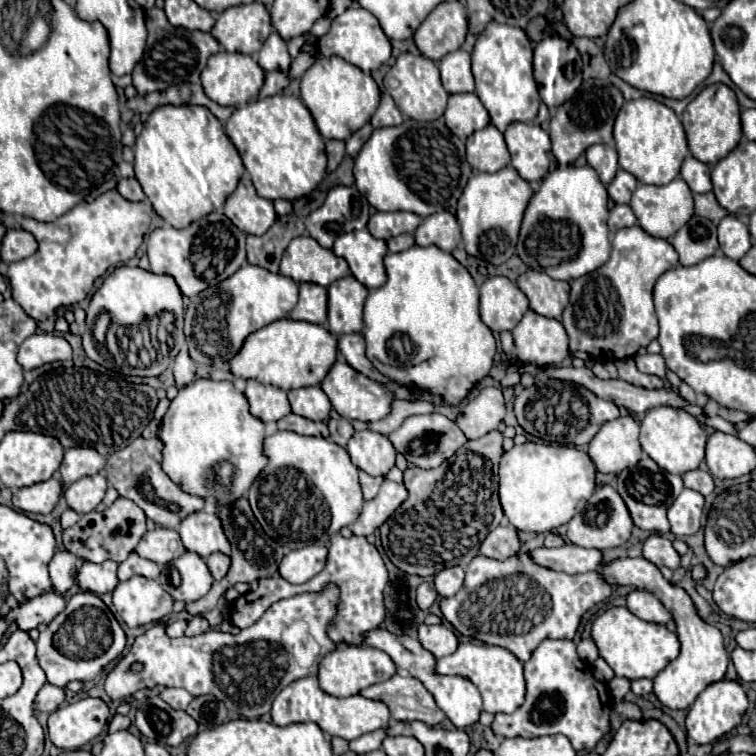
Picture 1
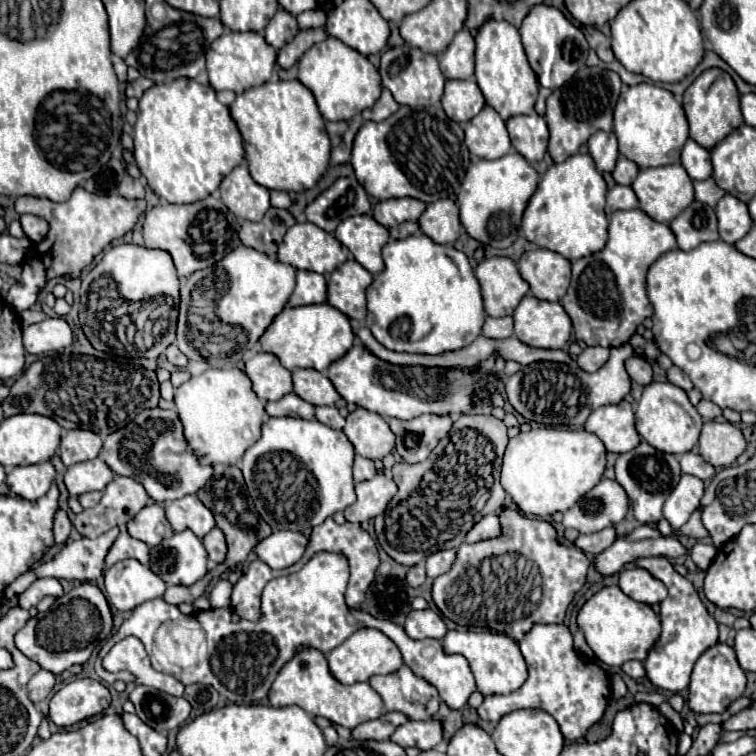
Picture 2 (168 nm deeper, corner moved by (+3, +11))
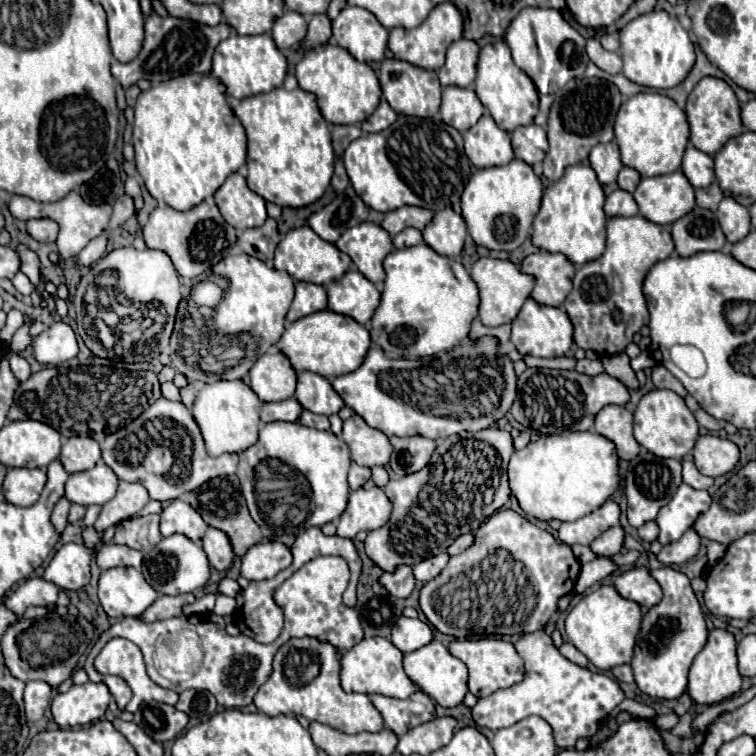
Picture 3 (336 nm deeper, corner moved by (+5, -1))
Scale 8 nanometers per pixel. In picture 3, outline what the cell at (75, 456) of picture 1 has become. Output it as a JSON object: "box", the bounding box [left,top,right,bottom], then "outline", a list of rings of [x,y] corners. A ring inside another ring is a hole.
{"box":[60,436,100,474],"outline":[[[82,436],[68,438],[60,452],[60,462],[64,464],[68,474],[90,470],[92,466],[96,466],[98,460],[100,460],[100,446],[94,438],[82,438]]]}

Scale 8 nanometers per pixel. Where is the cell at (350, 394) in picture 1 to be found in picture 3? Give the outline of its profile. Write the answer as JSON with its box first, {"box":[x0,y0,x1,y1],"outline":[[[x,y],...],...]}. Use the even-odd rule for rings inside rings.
{"box":[332,336,516,440],"outline":[[[482,336],[470,340],[470,348],[458,346],[434,358],[390,358],[382,348],[372,346],[362,366],[350,374],[336,376],[332,380],[334,390],[340,394],[346,406],[360,414],[372,428],[382,430],[386,436],[426,436],[440,440],[450,434],[476,432],[492,426],[504,418],[516,398],[516,372],[512,360],[498,352],[498,338]]]}

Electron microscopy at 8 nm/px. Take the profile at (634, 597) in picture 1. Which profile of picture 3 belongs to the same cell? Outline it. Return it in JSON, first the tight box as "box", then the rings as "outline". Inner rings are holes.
{"box":[614,566,662,608],"outline":[[[636,566],[628,572],[622,572],[616,576],[614,582],[620,596],[640,604],[642,608],[652,608],[662,600],[662,588],[652,578],[650,570],[646,566]]]}

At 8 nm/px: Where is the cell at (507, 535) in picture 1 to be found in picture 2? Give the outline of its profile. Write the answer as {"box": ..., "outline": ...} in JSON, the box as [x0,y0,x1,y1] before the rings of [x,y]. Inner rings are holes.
{"box":[466,514,502,542],"outline":[[[488,514],[484,516],[466,536],[466,542],[480,542],[480,540],[490,540],[490,538],[498,538],[502,534],[502,526],[500,526],[500,518],[498,514]]]}

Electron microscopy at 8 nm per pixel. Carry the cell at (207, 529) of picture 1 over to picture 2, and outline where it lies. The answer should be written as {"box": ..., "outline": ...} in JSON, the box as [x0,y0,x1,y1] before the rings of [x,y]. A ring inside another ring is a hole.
{"box":[166,494,216,538],"outline":[[[194,494],[168,502],[166,516],[168,516],[174,532],[192,530],[198,538],[204,538],[212,528],[216,528],[214,514]]]}

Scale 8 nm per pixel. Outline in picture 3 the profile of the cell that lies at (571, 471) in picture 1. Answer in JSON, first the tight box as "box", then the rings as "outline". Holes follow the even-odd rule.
{"box":[508,432,622,520],"outline":[[[596,432],[546,436],[516,450],[508,464],[512,494],[532,520],[578,520],[600,508],[620,488],[622,476],[612,440]]]}

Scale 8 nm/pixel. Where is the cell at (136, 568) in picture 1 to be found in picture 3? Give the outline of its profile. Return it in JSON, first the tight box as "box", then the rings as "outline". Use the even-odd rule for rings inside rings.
{"box":[98,544,142,570],"outline":[[[104,544],[98,550],[98,566],[102,570],[106,568],[114,568],[114,566],[132,566],[132,568],[140,568],[142,564],[142,552],[128,548],[128,546],[118,546],[118,544]]]}

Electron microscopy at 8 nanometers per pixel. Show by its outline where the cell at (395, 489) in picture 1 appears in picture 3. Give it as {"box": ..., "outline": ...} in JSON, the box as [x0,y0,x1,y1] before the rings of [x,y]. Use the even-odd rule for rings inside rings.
{"box":[336,488,392,538],"outline":[[[358,488],[350,494],[348,506],[342,512],[336,534],[342,538],[354,538],[360,530],[376,530],[390,520],[392,504],[382,488]]]}

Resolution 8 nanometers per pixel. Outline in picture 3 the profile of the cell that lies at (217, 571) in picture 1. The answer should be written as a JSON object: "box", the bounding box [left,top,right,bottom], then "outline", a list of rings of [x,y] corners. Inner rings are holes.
{"box":[202,528,236,570],"outline":[[[208,528],[204,538],[202,538],[202,546],[208,554],[208,560],[210,564],[216,568],[216,570],[228,570],[232,560],[236,558],[234,554],[234,548],[232,548],[232,542],[230,538],[226,536],[226,532],[218,530],[218,528]]]}

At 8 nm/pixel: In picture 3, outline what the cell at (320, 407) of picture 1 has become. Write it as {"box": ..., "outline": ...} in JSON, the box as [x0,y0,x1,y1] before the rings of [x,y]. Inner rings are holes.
{"box":[294,370,344,416],"outline":[[[308,370],[298,372],[298,386],[294,398],[302,404],[302,408],[324,416],[336,414],[344,406],[344,400],[332,388],[330,380]]]}

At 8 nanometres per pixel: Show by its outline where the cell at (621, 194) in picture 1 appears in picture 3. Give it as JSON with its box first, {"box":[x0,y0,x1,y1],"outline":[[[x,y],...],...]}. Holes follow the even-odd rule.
{"box":[618,166,642,192],"outline":[[[624,166],[622,172],[618,174],[618,186],[620,186],[622,190],[626,190],[626,192],[634,192],[636,186],[638,186],[638,182],[640,182],[640,178],[642,178],[642,176],[640,176],[634,168]]]}

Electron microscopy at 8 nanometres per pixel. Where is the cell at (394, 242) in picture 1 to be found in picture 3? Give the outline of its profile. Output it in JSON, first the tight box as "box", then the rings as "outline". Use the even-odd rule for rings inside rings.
{"box":[392,228,422,250],"outline":[[[404,228],[400,234],[396,234],[392,238],[394,246],[400,250],[400,248],[408,248],[408,246],[416,246],[416,244],[422,244],[422,234],[420,230],[416,228]]]}

